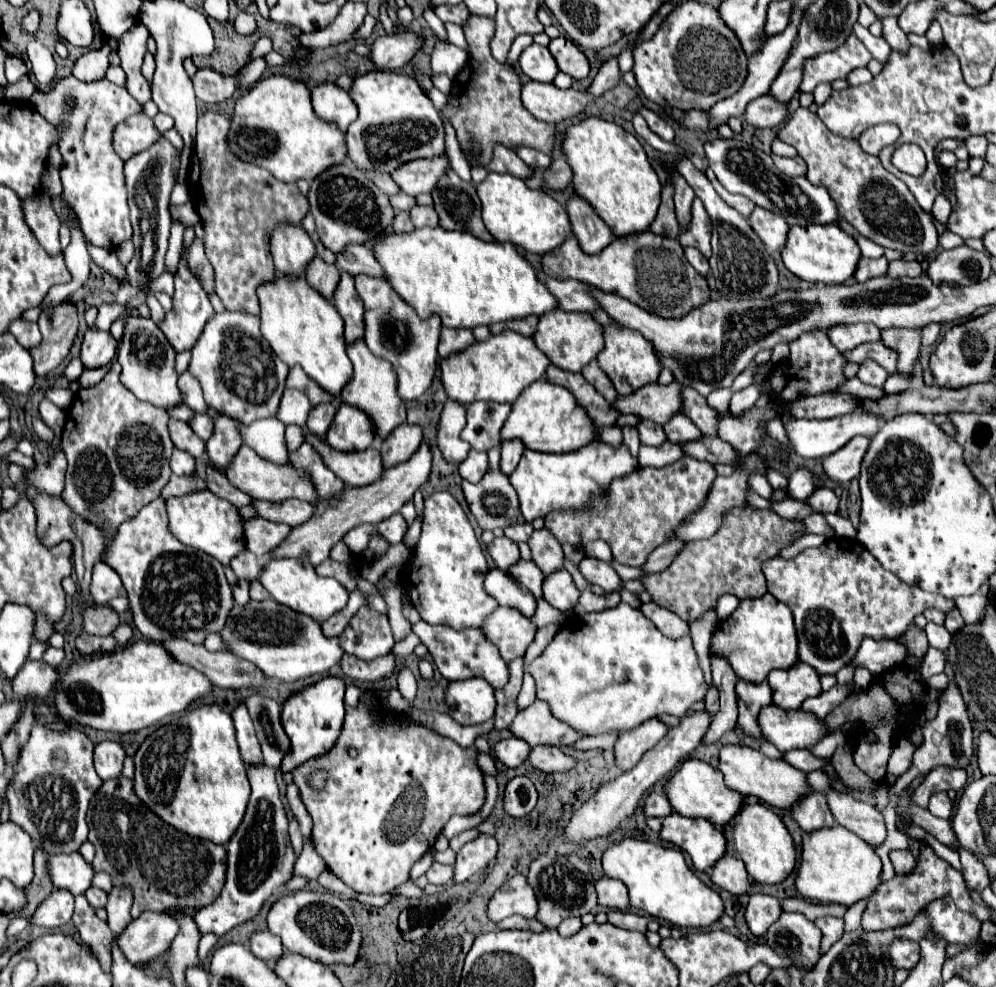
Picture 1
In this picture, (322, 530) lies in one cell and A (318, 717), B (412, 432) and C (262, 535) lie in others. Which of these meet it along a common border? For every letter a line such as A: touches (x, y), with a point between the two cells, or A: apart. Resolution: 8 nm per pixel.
A: apart
B: touches (406, 459)
C: touches (279, 544)

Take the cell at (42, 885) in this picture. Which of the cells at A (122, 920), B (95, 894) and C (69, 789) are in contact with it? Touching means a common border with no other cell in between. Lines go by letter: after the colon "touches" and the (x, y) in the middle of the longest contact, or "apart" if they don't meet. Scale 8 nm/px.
A: apart
B: apart
C: touches (42, 850)

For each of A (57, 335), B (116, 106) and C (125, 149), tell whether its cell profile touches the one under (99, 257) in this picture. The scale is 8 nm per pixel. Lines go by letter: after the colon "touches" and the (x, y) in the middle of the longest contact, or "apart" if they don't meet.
A: apart
B: touches (97, 245)
C: apart

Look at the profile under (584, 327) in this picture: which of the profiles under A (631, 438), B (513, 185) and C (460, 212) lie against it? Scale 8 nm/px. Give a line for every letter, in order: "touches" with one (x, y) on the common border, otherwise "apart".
A: apart
B: apart
C: apart

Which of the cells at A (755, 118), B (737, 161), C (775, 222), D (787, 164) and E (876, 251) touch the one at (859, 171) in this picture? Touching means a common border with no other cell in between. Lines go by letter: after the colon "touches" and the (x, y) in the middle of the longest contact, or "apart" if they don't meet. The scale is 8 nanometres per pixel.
A: touches (783, 122)
B: touches (827, 193)
C: apart
D: touches (804, 162)
E: touches (871, 239)

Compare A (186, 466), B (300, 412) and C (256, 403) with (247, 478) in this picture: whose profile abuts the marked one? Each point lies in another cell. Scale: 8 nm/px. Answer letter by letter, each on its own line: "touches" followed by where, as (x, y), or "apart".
A: apart
B: apart
C: apart

